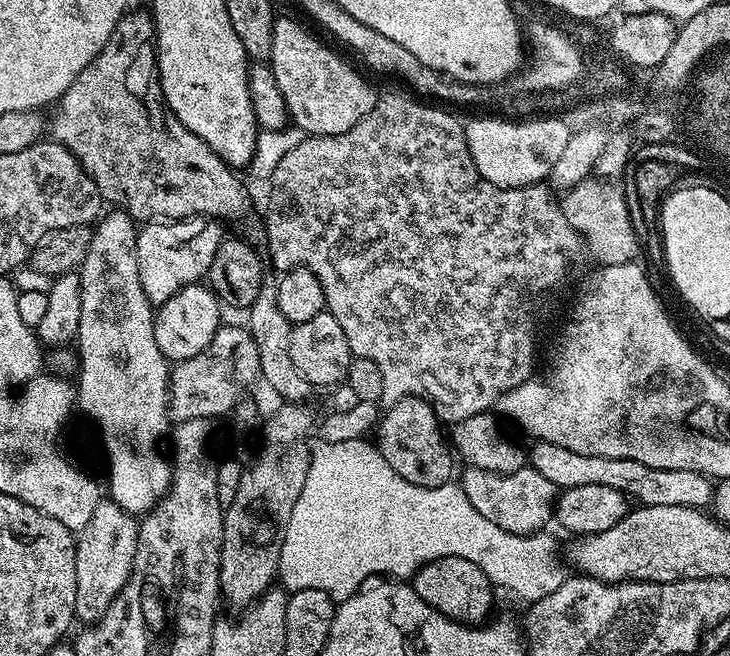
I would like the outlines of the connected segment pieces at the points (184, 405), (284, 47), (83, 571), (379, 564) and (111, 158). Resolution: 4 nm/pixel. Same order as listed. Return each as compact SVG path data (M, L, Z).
M225 323L214 334L212 342L194 358L181 360L171 369L168 378L168 411L173 421L189 420L190 418L221 418L227 417L232 409L245 399L248 387L255 380L259 381L260 359L258 346L254 346L254 338L248 333L247 327Z
M280 16L272 27L272 49L268 60L274 70L274 78L278 82L278 90L282 90L282 98L286 98L286 106L291 123L310 136L329 136L330 134L346 134L350 126L358 126L370 110L376 105L377 89L372 89L342 57L331 52L320 40L315 40L302 25L288 16Z
M110 498L101 499L98 506L94 506L94 515L90 517L90 522L78 533L76 541L76 597L74 606L76 607L76 620L88 620L84 622L95 622L103 618L104 612L114 602L114 598L126 586L126 582L132 573L132 563L134 562L134 550L138 546L138 520L135 515L122 506L118 506Z
M367 439L330 442L329 444L316 442L310 448L310 470L306 474L306 486L302 486L302 494L298 494L298 502L294 502L294 510L290 510L290 518L286 522L284 534L280 538L278 580L289 593L297 592L303 588L313 588L314 590L322 590L333 602L339 602L359 592L362 585L367 581L364 580L367 576L376 576L372 578L411 578L416 575L417 570L423 564L429 564L430 561L443 556L453 556L454 558L466 558L466 562L474 562L474 566L478 566L478 570L482 570L482 574L486 574L488 581L497 589L509 588L514 595L521 596L524 602L531 602L541 600L546 594L550 594L558 586L562 586L562 582L566 579L565 561L561 557L561 561L556 557L556 540L552 536L547 536L546 533L547 531L541 530L532 532L528 536L519 536L502 530L502 526L494 526L494 522L482 518L482 514L478 514L478 510L474 510L474 506L470 506L470 498L466 498L466 494L460 488L459 483L449 482L442 486L427 488L406 482L406 478L394 474L390 462L386 462L386 458L382 458L380 449L376 447L375 443L369 442Z
M133 10L124 13L118 26L114 26L106 46L102 46L102 50L88 63L86 70L82 70L82 74L78 74L78 78L74 78L72 85L61 94L55 105L56 113L50 116L51 139L55 140L57 144L66 146L66 150L70 150L70 154L74 154L74 158L78 158L78 162L84 167L86 174L94 182L94 186L98 186L101 201L108 203L109 200L112 203L109 205L119 211L127 212L137 222L186 220L189 216L203 216L221 222L236 220L248 212L248 188L236 177L239 175L225 164L218 154L214 154L214 150L210 150L210 146L206 146L206 142L202 142L202 138L198 138L198 134L186 130L186 126L182 126L182 122L178 122L178 118L168 109L168 103L164 101L160 85L160 71L156 65L156 24L147 11L140 11Z

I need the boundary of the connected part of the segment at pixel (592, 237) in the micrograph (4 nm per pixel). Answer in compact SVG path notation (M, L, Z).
M589 178L567 189L558 200L566 222L574 226L586 252L588 248L589 254L600 266L633 263L640 252L640 240L636 237L636 224L632 221L634 212L630 207L629 197L625 189L623 192L612 184L615 183L604 178Z

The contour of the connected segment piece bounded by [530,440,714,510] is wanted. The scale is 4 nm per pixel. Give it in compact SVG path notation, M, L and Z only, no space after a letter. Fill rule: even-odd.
M545 440L533 445L532 452L530 448L531 468L538 470L538 474L543 474L545 478L550 478L550 482L554 482L560 490L574 486L614 486L614 490L622 490L641 505L686 506L704 510L712 503L713 481L694 470L662 470L634 462L630 458L574 454L574 450L566 450L566 446L554 446Z

